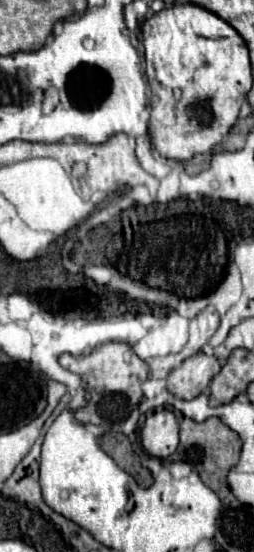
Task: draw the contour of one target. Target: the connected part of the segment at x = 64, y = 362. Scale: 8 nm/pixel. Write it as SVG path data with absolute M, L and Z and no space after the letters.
M107 342L99 348L95 348L87 356L61 356L61 366L65 366L69 372L79 374L87 384L87 404L75 412L75 418L83 424L99 424L99 426L115 426L129 418L129 414L137 408L143 392L141 386L147 380L149 368L147 364L133 352L129 344L117 344Z

